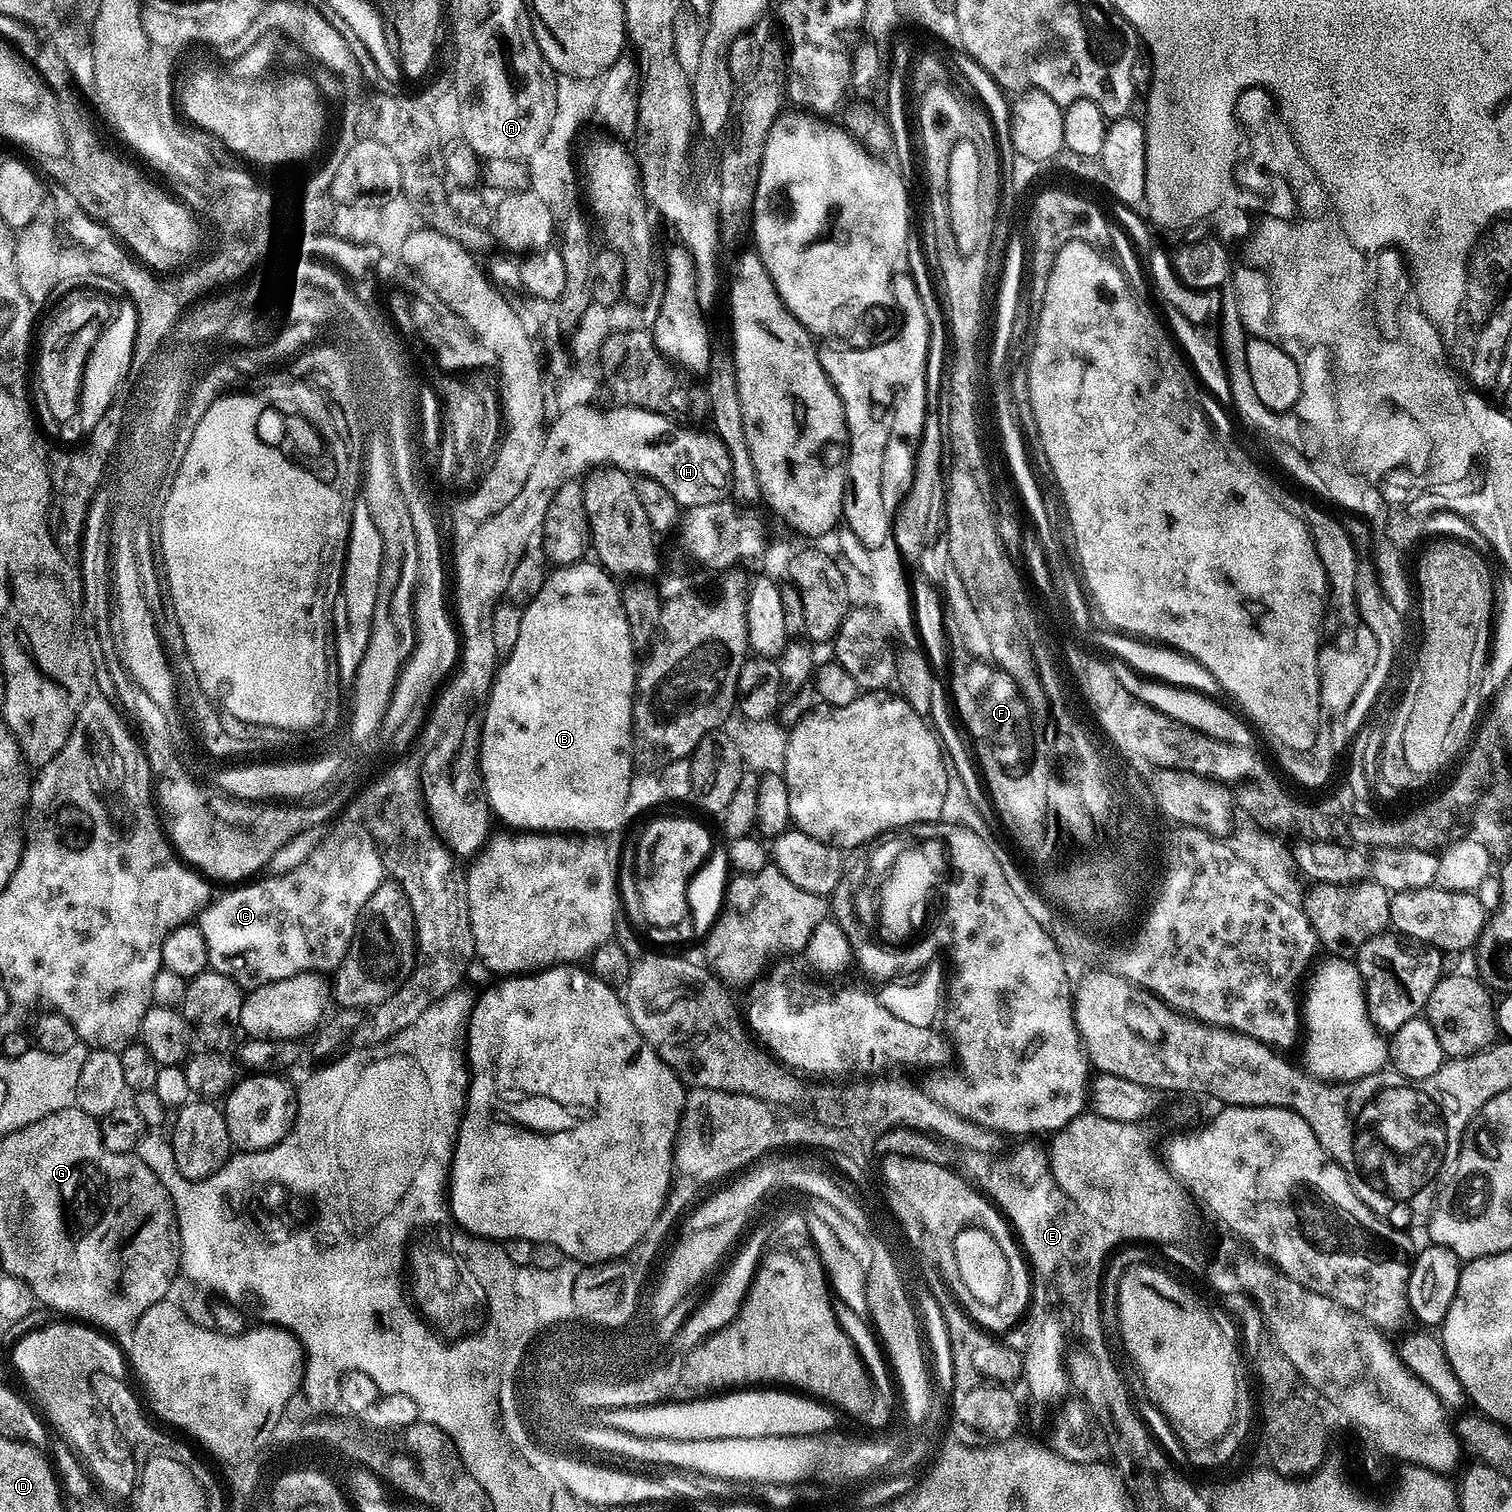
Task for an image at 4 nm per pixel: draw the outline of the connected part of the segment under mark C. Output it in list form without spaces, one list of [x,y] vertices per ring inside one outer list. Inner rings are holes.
[[[355,830],[336,832],[324,848],[319,851],[314,849],[300,867],[285,874],[269,875],[268,878],[256,878],[229,887],[229,892],[221,896],[219,893],[201,910],[198,917],[200,933],[202,938],[206,938],[209,969],[226,974],[242,990],[261,988],[300,972],[328,974],[339,968],[354,938],[362,906],[366,906],[370,894],[374,894],[374,890],[385,883],[368,836]]]

